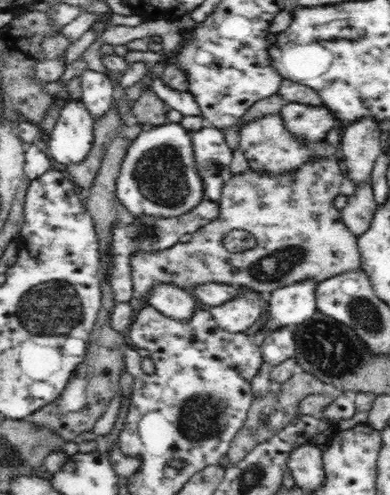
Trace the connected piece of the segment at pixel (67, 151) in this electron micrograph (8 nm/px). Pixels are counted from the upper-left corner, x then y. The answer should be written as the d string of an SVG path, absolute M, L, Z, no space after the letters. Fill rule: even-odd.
M68 100L49 138L50 156L60 164L82 162L94 143L94 118L81 101Z

